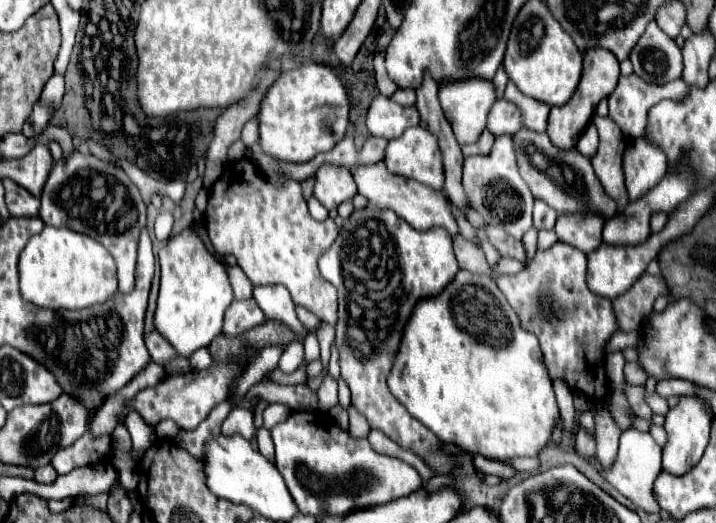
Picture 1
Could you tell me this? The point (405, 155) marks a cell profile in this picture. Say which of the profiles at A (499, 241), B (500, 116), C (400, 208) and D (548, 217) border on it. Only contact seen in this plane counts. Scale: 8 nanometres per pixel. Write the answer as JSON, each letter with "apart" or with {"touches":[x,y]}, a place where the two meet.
{"A":"apart","B":"apart","C":{"touches":[409,178]},"D":"apart"}

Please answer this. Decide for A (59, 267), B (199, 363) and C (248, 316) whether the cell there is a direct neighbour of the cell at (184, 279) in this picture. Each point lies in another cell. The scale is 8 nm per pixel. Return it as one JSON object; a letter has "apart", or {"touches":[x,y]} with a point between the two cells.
{"A":"apart","B":{"touches":[196,350]},"C":{"touches":[224,314]}}

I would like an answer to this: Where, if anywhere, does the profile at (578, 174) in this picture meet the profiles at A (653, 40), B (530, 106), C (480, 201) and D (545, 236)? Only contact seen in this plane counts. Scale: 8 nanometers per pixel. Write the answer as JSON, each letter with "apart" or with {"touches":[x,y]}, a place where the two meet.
{"A":"apart","B":{"touches":[534,131]},"C":{"touches":[519,170]},"D":"apart"}

